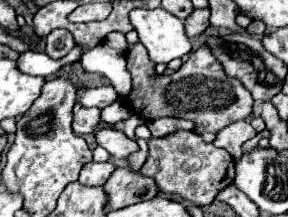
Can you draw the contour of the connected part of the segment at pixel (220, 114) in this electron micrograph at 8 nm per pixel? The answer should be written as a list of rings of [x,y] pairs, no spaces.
[[[136,42],[126,52],[126,68],[132,74],[132,90],[122,100],[126,106],[146,120],[158,118],[184,118],[194,122],[194,132],[204,134],[226,128],[232,122],[248,120],[252,114],[254,100],[250,92],[238,82],[224,74],[220,62],[208,52],[206,46],[200,46],[174,74],[156,74],[154,64],[148,60],[146,48]]]

